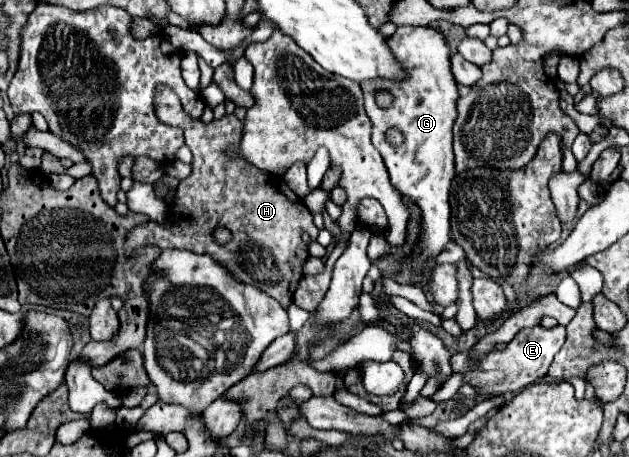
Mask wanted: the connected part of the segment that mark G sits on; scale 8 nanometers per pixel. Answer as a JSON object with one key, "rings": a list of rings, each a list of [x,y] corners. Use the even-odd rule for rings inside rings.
{"rings":[[[399,26],[395,34],[387,38],[387,46],[397,58],[397,62],[401,62],[407,76],[403,80],[375,78],[361,82],[365,110],[373,122],[371,142],[381,152],[389,172],[389,180],[395,186],[395,190],[399,190],[401,196],[415,202],[421,210],[421,230],[417,244],[413,252],[401,262],[399,272],[393,274],[393,280],[399,284],[419,286],[423,284],[423,280],[429,284],[427,278],[431,274],[431,268],[435,266],[435,258],[443,252],[445,244],[451,242],[449,190],[451,180],[455,176],[451,128],[457,118],[457,82],[451,74],[449,58],[457,53],[457,47],[465,37],[466,28],[462,26]],[[377,88],[393,92],[395,102],[391,108],[379,108],[375,104],[373,90]],[[389,126],[397,126],[405,134],[405,142],[399,148],[393,148],[391,144],[387,144],[385,138],[381,138],[381,134],[385,134]]]}

